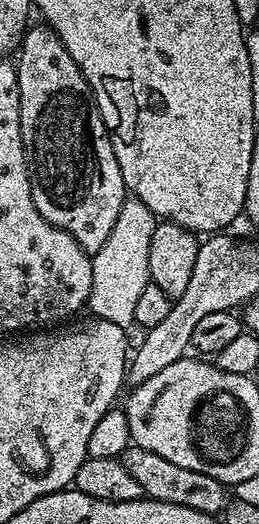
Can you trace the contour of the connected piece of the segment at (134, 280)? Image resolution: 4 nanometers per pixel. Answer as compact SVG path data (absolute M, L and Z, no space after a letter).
M129 196L120 207L112 233L101 249L93 254L92 289L88 304L95 318L112 321L129 328L134 322L137 299L149 283L148 252L151 249L152 233L158 221L146 205L134 196Z

